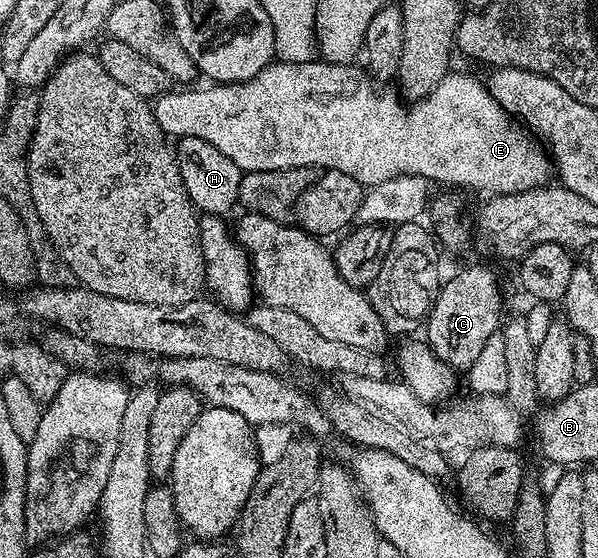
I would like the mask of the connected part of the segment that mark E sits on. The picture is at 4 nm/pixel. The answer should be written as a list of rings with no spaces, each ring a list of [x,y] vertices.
[[[275,60],[272,61],[271,65],[265,67],[261,72],[257,72],[257,76],[253,76],[253,80],[249,80],[248,82],[233,82],[230,84],[207,84],[204,85],[204,90],[191,90],[195,88],[183,88],[180,94],[174,94],[174,92],[168,92],[165,94],[160,94],[158,98],[154,99],[153,102],[153,109],[155,115],[157,116],[157,124],[161,124],[161,128],[163,129],[164,134],[170,136],[172,139],[178,140],[181,138],[196,138],[197,140],[205,140],[205,144],[213,144],[213,148],[217,148],[217,152],[222,152],[224,156],[229,156],[229,160],[233,160],[233,164],[237,164],[237,168],[241,168],[244,172],[248,170],[252,170],[253,172],[265,172],[266,170],[296,170],[297,168],[301,168],[302,166],[313,166],[318,168],[320,171],[324,170],[336,170],[337,172],[345,172],[345,176],[353,176],[353,180],[357,180],[360,182],[363,187],[370,188],[377,184],[381,184],[382,181],[389,180],[390,178],[395,178],[400,174],[416,174],[419,177],[427,178],[427,181],[431,184],[436,184],[436,182],[440,182],[443,185],[443,188],[459,188],[455,186],[468,186],[471,190],[484,190],[484,195],[487,196],[494,196],[497,194],[520,194],[521,192],[525,192],[526,190],[533,190],[536,189],[544,183],[548,181],[547,177],[552,177],[553,174],[553,163],[549,157],[548,151],[544,149],[542,145],[526,129],[520,128],[512,119],[509,117],[506,110],[504,110],[502,104],[499,103],[498,98],[495,97],[494,93],[486,85],[483,86],[481,83],[478,82],[477,79],[474,78],[471,74],[455,74],[456,72],[449,72],[446,76],[441,79],[440,82],[436,84],[433,89],[425,95],[424,98],[412,101],[410,103],[411,106],[406,110],[405,107],[402,106],[404,103],[401,101],[400,95],[396,93],[394,89],[385,90],[389,88],[383,88],[383,91],[374,90],[371,87],[373,85],[372,79],[369,77],[368,71],[366,69],[360,68],[358,70],[358,65],[355,64],[344,64],[341,62],[325,62],[322,60],[312,60],[309,62],[285,62],[282,60]]]

